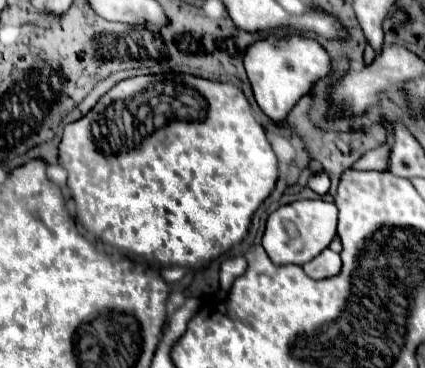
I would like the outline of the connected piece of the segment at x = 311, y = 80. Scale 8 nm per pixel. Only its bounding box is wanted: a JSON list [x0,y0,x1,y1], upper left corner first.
[243,32,333,122]

